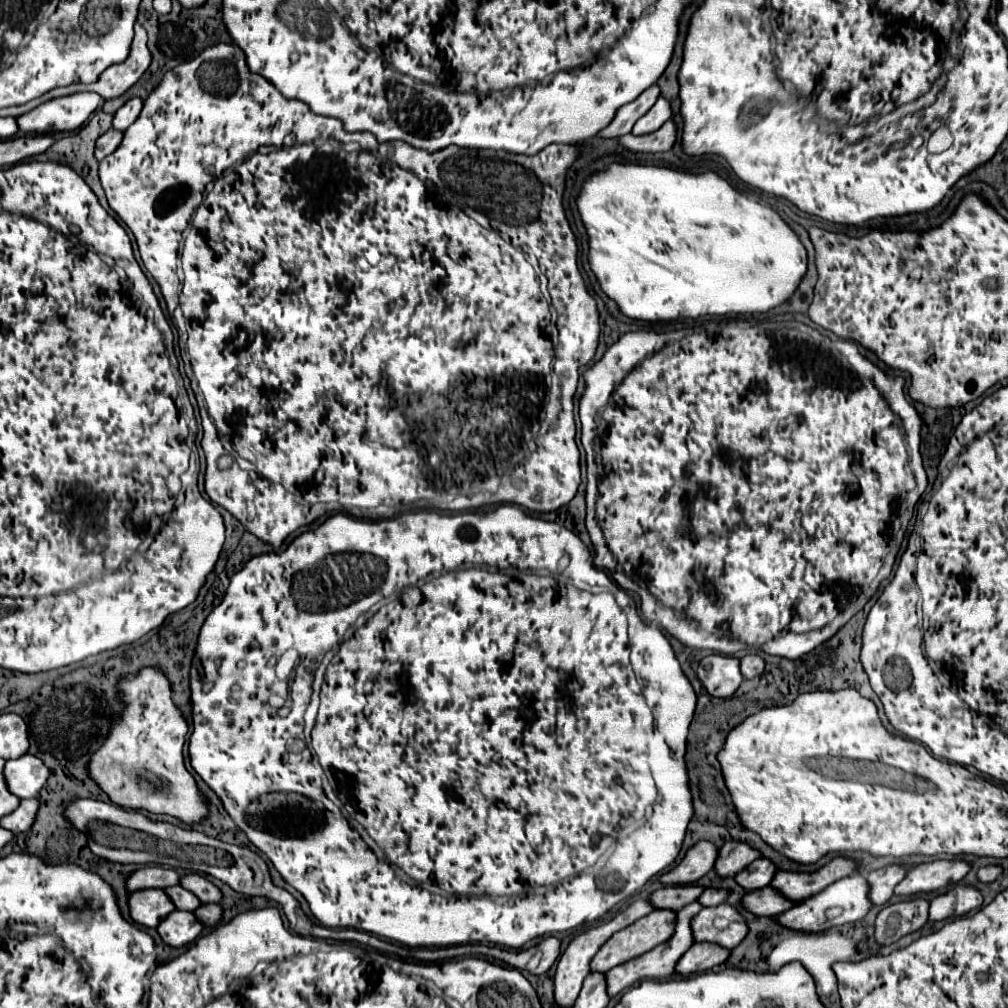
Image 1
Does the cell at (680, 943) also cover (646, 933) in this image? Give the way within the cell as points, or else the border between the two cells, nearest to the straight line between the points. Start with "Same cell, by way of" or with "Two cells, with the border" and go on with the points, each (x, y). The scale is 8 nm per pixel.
Two cells, with the border (633, 958), (646, 954), (649, 950), (653, 950), (655, 946), (668, 942), (669, 938), (673, 937), (675, 931), (677, 914)

